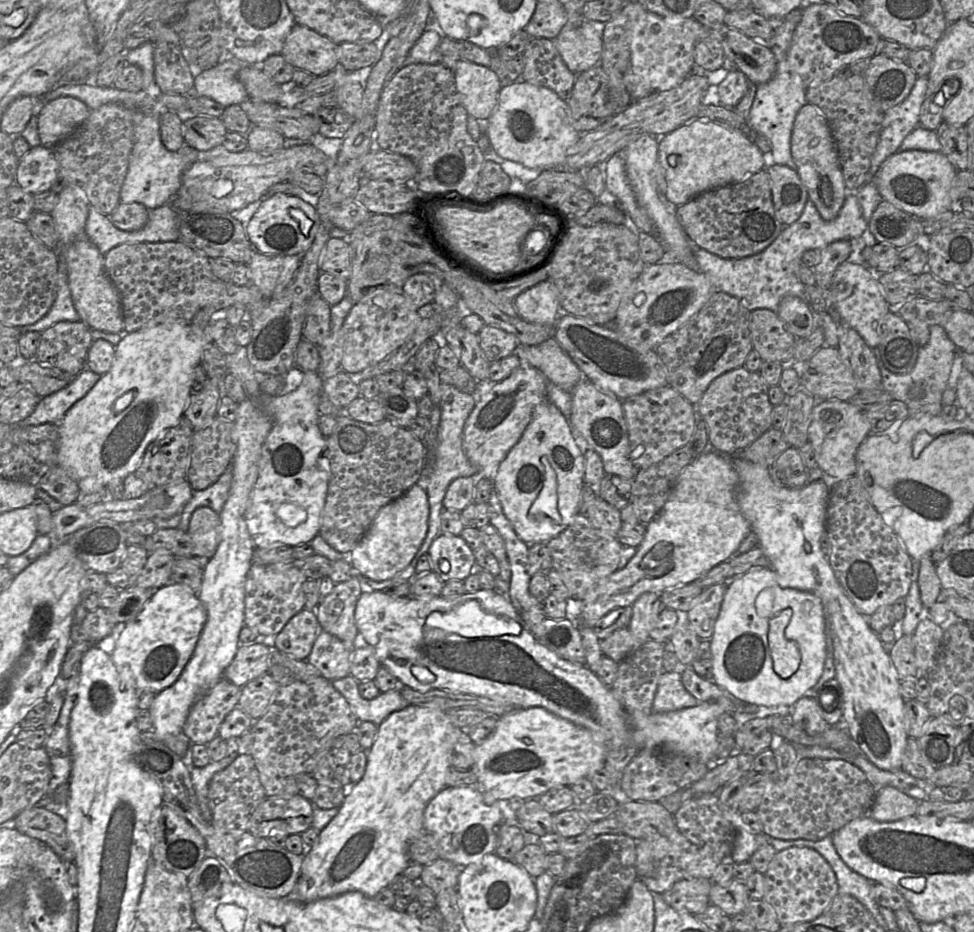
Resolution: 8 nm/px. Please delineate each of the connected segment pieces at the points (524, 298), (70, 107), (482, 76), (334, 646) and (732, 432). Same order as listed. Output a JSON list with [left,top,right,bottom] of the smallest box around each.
[[514,279,562,326],[38,96,90,148],[453,59,502,120],[306,630,352,681],[695,367,774,459]]

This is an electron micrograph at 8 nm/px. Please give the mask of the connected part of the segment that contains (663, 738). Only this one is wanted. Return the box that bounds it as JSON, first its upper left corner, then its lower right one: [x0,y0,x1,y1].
[354,590,765,764]

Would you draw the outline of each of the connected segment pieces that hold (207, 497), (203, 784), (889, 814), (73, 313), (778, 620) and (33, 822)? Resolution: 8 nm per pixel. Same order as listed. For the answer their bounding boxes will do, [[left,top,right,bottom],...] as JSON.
[[177,468,232,531],[190,756,235,822],[870,786,919,822],[20,241,81,333],[768,609,800,679],[12,806,75,862]]

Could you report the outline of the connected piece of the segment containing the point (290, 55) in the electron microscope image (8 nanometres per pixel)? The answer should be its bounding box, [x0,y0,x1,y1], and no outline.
[280,24,339,76]

